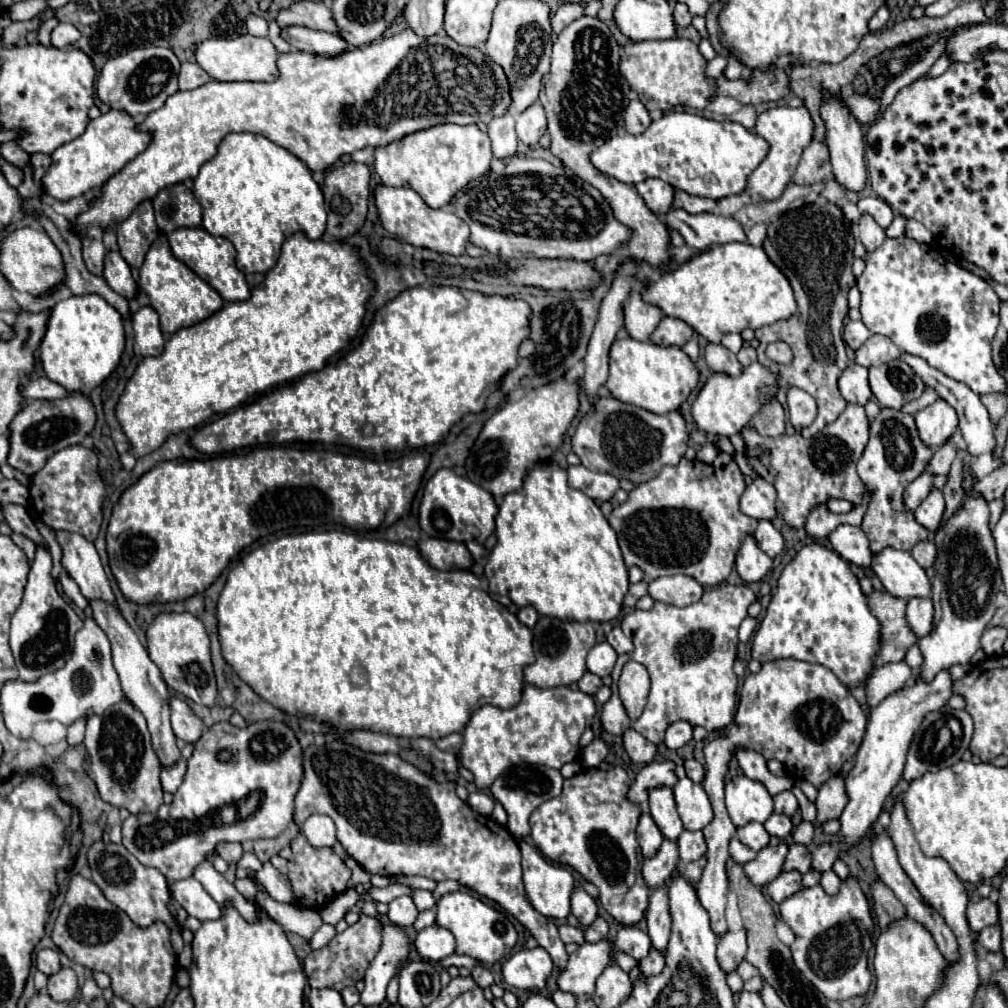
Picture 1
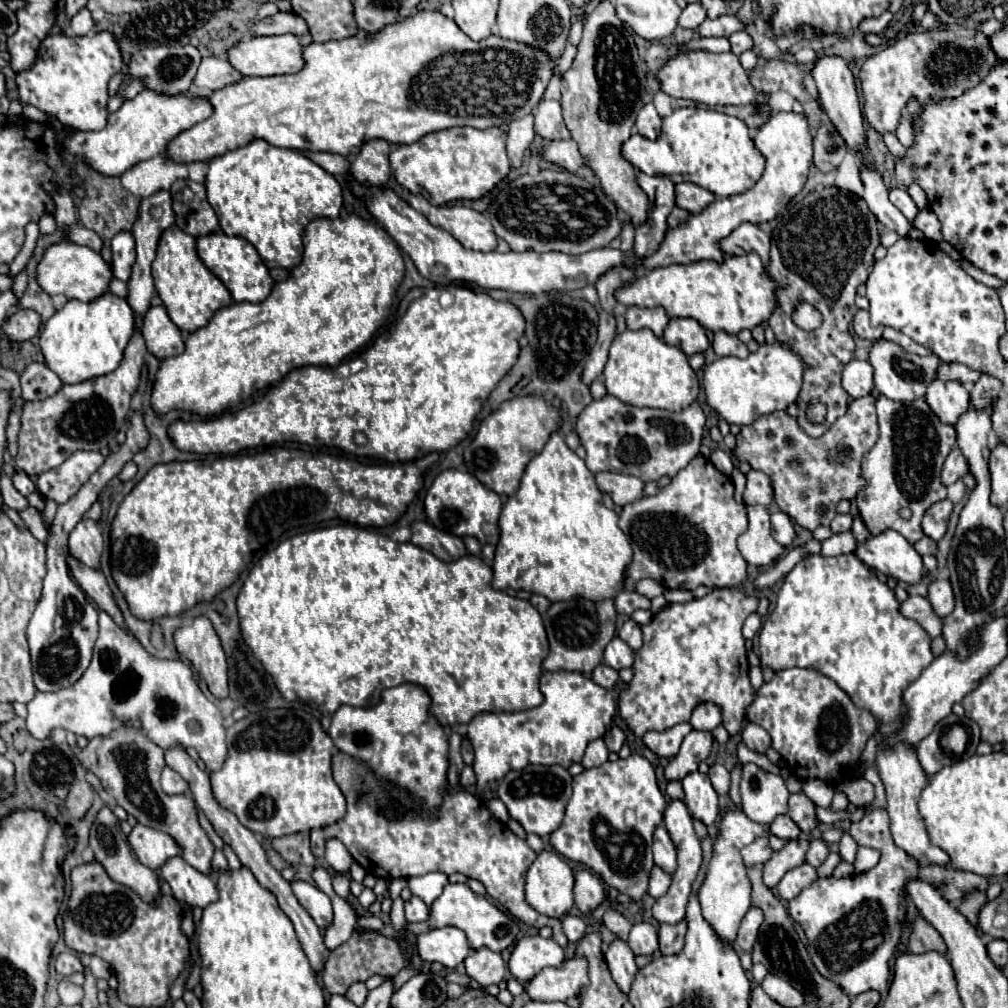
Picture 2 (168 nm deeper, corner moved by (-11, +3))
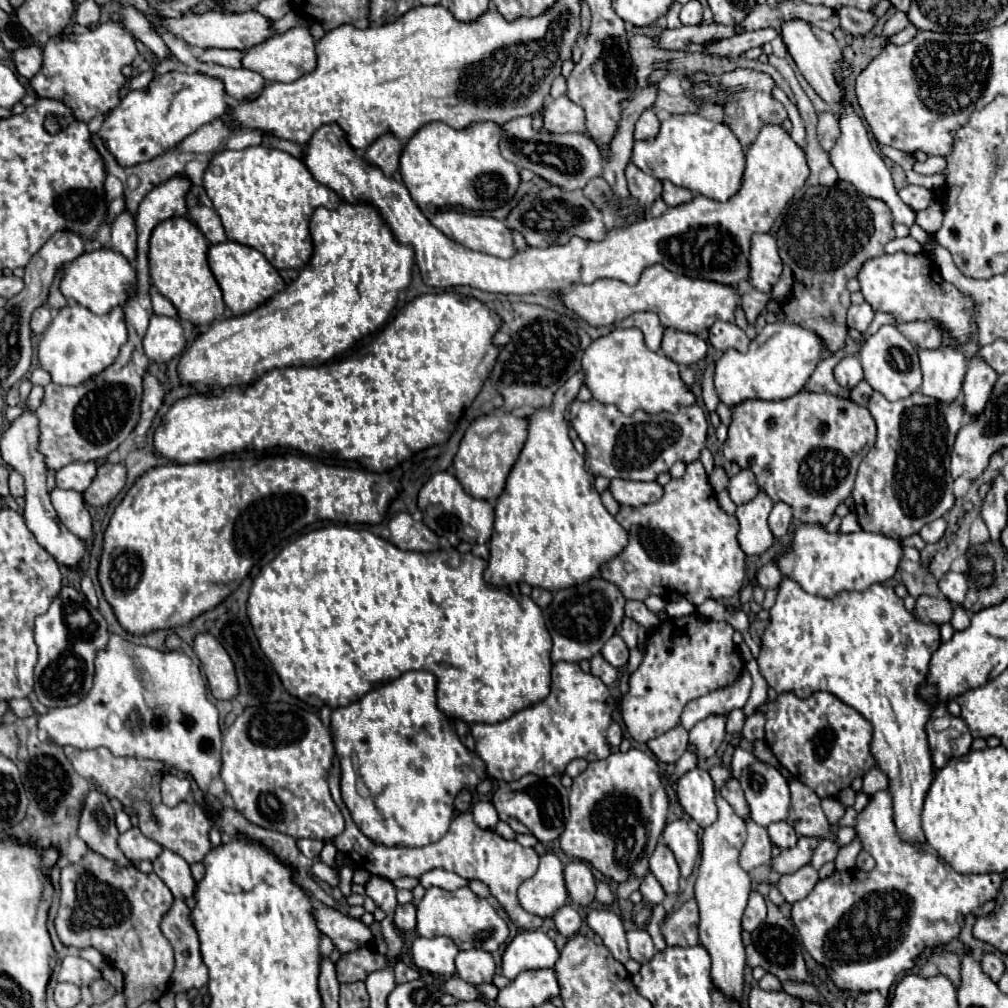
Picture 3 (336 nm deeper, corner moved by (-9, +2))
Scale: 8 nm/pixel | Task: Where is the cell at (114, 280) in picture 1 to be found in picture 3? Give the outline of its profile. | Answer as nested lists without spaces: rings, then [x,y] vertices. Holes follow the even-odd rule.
[[[123,211],[109,225],[109,229],[111,229],[111,237],[109,237],[105,247],[125,255],[133,263],[135,257],[137,257],[137,225],[135,225],[135,217],[129,211]]]

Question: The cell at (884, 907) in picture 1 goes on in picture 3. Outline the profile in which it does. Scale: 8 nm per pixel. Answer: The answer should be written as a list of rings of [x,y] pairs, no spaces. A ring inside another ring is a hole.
[[[947,951],[939,955],[931,955],[921,975],[927,979],[935,975],[945,975],[955,987],[959,987],[961,985],[961,959],[955,953],[947,953]]]

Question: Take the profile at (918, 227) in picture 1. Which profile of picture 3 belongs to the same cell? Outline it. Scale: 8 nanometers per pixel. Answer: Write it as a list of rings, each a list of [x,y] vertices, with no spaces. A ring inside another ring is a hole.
[[[939,203],[929,205],[927,209],[923,209],[923,211],[917,213],[917,225],[921,225],[929,235],[933,235],[933,233],[939,231],[941,221],[943,221],[943,209],[941,209]]]

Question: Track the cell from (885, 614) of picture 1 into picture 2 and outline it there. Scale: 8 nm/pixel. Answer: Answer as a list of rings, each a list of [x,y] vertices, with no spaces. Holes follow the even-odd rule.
[[[909,596],[905,602],[901,602],[899,610],[901,610],[903,616],[913,618],[917,624],[921,624],[923,630],[931,638],[937,638],[941,634],[941,626],[939,626],[941,620],[931,610],[931,604],[929,604],[927,598],[923,598],[923,596]]]

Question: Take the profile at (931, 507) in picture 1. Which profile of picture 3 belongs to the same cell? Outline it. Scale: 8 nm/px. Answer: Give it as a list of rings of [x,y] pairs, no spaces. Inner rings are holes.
[[[935,519],[935,521],[927,523],[927,525],[919,531],[919,535],[925,539],[925,543],[935,543],[935,541],[939,541],[939,539],[943,537],[945,527],[947,527],[947,523],[945,523],[943,519]]]

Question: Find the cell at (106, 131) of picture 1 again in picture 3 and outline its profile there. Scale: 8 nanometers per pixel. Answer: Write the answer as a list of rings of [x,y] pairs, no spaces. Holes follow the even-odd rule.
[[[169,71],[155,77],[147,89],[129,91],[121,103],[111,111],[109,119],[99,129],[99,135],[117,157],[119,165],[131,167],[175,149],[185,137],[195,133],[205,123],[223,117],[229,111],[225,101],[223,81],[205,73]]]

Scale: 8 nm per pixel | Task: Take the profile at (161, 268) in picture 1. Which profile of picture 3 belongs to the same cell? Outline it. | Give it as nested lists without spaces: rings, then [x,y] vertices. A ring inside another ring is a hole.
[[[173,217],[161,221],[153,229],[149,241],[151,283],[159,289],[161,295],[165,295],[177,307],[181,319],[191,321],[193,325],[199,327],[211,325],[213,321],[221,319],[225,313],[221,289],[207,263],[207,249],[209,243],[201,233],[201,229],[185,217]]]

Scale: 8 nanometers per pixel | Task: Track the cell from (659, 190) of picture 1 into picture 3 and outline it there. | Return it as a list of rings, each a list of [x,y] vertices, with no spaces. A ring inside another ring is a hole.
[[[629,163],[625,167],[625,177],[629,185],[629,193],[641,203],[641,205],[651,205],[651,201],[661,197],[661,181],[655,179],[653,175],[643,173],[637,165]]]

